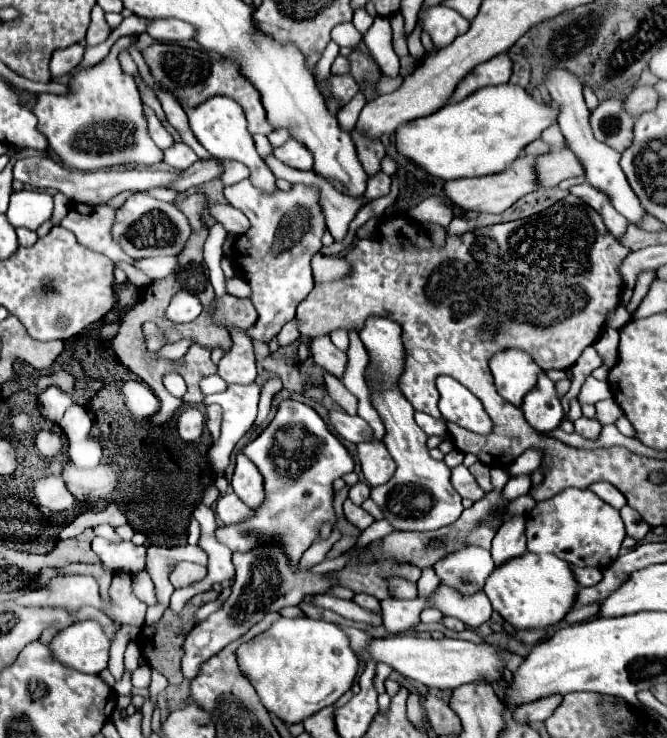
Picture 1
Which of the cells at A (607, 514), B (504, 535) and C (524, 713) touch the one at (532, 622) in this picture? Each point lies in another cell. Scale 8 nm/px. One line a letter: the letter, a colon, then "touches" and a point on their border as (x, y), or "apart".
A: touches (549, 553)
B: touches (511, 558)
C: apart

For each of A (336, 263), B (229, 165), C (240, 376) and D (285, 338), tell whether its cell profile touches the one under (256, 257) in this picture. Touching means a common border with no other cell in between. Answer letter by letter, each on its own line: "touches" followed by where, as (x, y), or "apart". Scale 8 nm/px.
A: touches (311, 267)
B: touches (236, 183)
C: touches (247, 336)
D: touches (285, 324)

